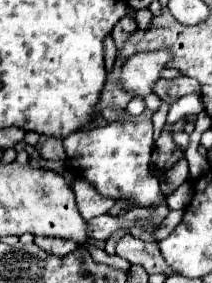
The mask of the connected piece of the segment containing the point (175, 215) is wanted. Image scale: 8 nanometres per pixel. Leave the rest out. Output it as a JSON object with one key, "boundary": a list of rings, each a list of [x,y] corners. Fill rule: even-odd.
{"boundary":[[[171,210],[169,212],[169,216],[163,220],[163,224],[159,226],[159,232],[155,234],[155,238],[157,240],[165,240],[179,224],[181,224],[181,220],[183,220],[183,210]]]}

